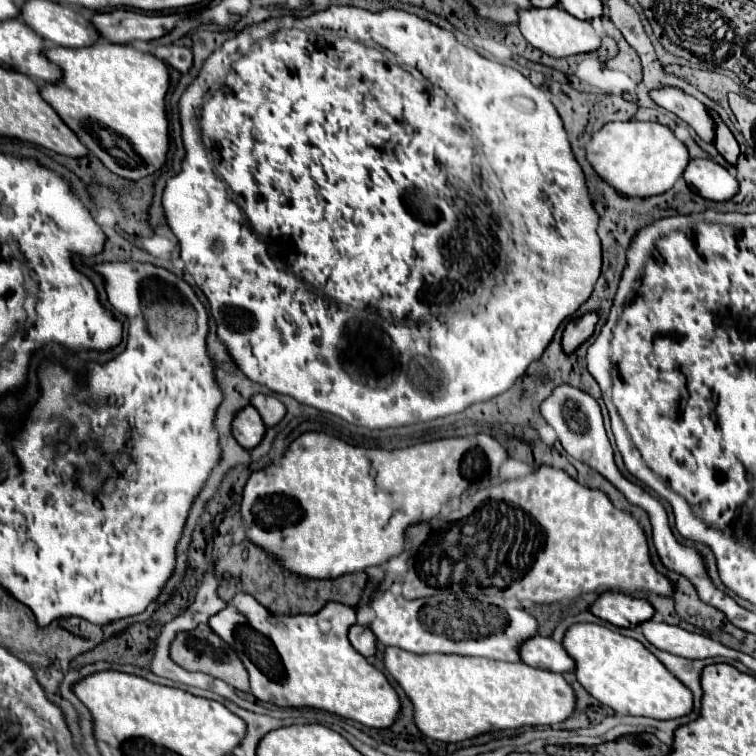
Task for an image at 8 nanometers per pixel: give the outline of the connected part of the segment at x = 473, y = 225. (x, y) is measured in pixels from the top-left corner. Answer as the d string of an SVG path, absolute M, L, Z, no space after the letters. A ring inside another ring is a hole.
M333 5L321 13L301 19L301 25L305 25L305 29L301 26L296 29L281 29L273 37L255 43L251 53L241 57L239 61L235 61L233 56L223 59L223 63L215 63L209 59L203 65L199 77L193 81L191 87L187 87L187 91L183 93L179 101L183 143L187 152L181 173L167 181L167 187L163 193L163 209L167 215L169 227L179 239L185 271L193 275L197 287L209 299L211 315L217 323L219 339L227 345L237 365L251 381L261 383L275 393L291 395L303 405L311 405L319 411L337 415L351 425L359 425L367 429L387 429L387 427L405 427L405 425L425 423L431 419L459 413L473 403L481 403L505 393L515 383L515 379L521 377L525 369L543 355L545 347L551 343L563 319L573 315L589 299L601 271L601 241L597 239L597 213L593 211L593 203L589 203L585 177L581 175L579 163L573 159L573 151L569 147L569 139L561 123L561 117L557 115L547 95L539 87L535 87L527 77L523 77L517 69L481 57L473 49L467 49L461 43L457 43L457 39L449 31L417 15L411 15L399 9L371 13L359 7ZM231 61L235 61L235 65L233 65L231 75L225 81L225 87L213 93L213 97L205 103L205 97L215 89L215 85L223 83ZM201 131L203 135L215 141L215 147L213 147L215 167L211 162L210 154L203 147ZM502 202L513 227L513 233L511 233L511 239L515 243L513 253L505 253L505 247L510 243L510 239L501 237L500 242L497 237L497 234L502 231L502 225L499 226L502 220L496 214L495 207L502 207ZM275 257L279 257L283 265L289 267L291 273L277 267ZM457 275L465 275L465 287L477 287L473 291L473 299L469 299L469 291L463 293L463 299L461 299L461 293L457 293L457 303L453 305L453 311L447 311L447 315L441 315L441 317L431 317L437 311L433 303L437 303L439 295L441 293L449 295L451 291L425 291L425 287L457 287L459 283ZM339 303L347 303L353 307L373 305L381 315L385 315L385 319L389 317L399 319L399 321L411 319L417 323L412 327L407 324L399 327L401 333L393 337L393 341L397 341L401 349L401 363L403 363L401 375L403 377L395 376L389 385L372 389L351 381L351 377L341 367L339 353L337 353L337 341L341 341L341 333L347 325L347 316L344 315L346 309L343 309Z

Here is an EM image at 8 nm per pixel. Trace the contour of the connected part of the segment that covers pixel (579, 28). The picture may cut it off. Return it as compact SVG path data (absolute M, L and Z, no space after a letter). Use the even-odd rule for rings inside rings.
M559 7L551 9L533 9L533 11L521 11L521 23L519 29L523 37L539 51L543 51L549 57L569 57L579 53L591 53L601 47L599 37L595 35L591 23L585 23L581 19L575 19L573 15L561 11Z

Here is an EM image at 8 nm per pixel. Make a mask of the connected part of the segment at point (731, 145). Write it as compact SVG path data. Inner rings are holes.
M709 111L709 113L713 115L713 119L717 119L717 139L715 139L715 147L725 157L725 161L731 167L735 167L737 157L739 157L739 145L737 145L733 133L727 129L727 125L719 119L719 115L715 111Z

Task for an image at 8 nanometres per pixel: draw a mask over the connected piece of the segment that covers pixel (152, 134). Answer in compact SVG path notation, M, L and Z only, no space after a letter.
M103 39L97 47L51 47L49 59L65 67L65 79L57 87L41 87L43 99L109 171L137 181L163 167L169 147L165 115L169 69L161 59Z

